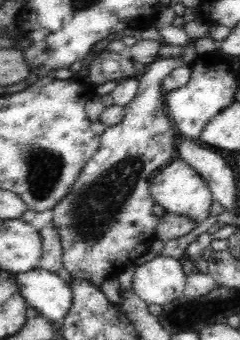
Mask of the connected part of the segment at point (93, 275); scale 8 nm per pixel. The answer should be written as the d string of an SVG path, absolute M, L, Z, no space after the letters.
M179 57L175 58L158 58L154 63L145 66L139 75L139 87L136 96L133 101L128 102L124 105L124 117L123 120L118 125L113 125L112 127L107 127L105 131L100 135L100 146L99 149L93 154L93 157L83 166L77 181L73 184L71 191L59 201L55 207L52 209L52 227L56 229L57 235L60 237L60 243L62 244L62 254L63 263L65 263L65 269L71 271L71 275L77 280L88 281L89 284L95 285L97 288L107 279L107 277L117 277L125 267L130 267L135 265L137 259L141 259L150 252L151 244L157 240L155 233L157 232L157 227L159 225L159 217L155 217L151 213L151 207L155 205L154 197L149 193L149 181L155 176L161 169L167 167L169 163L173 161L176 153L176 143L179 141L178 134L175 133L174 126L167 120L167 115L165 115L164 101L166 97L163 95L161 89L161 84L163 79L171 73L172 69L185 64L183 60Z

